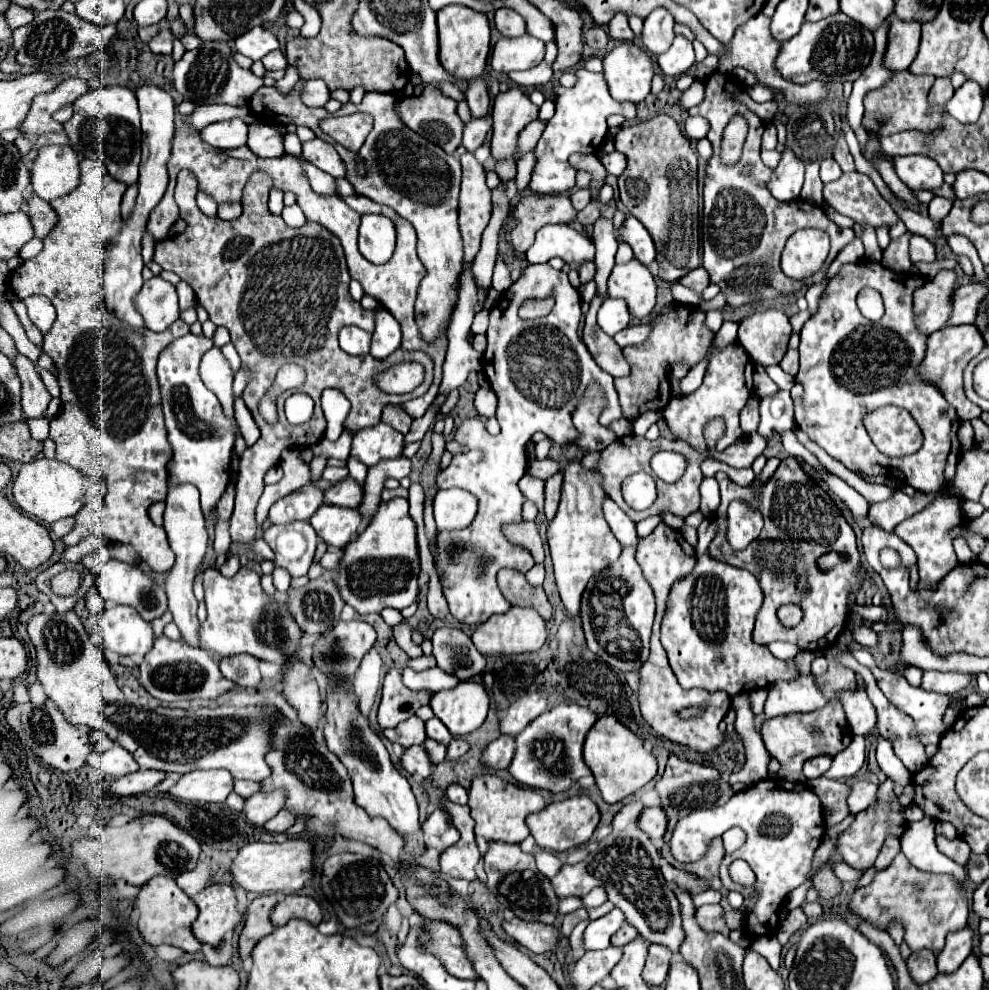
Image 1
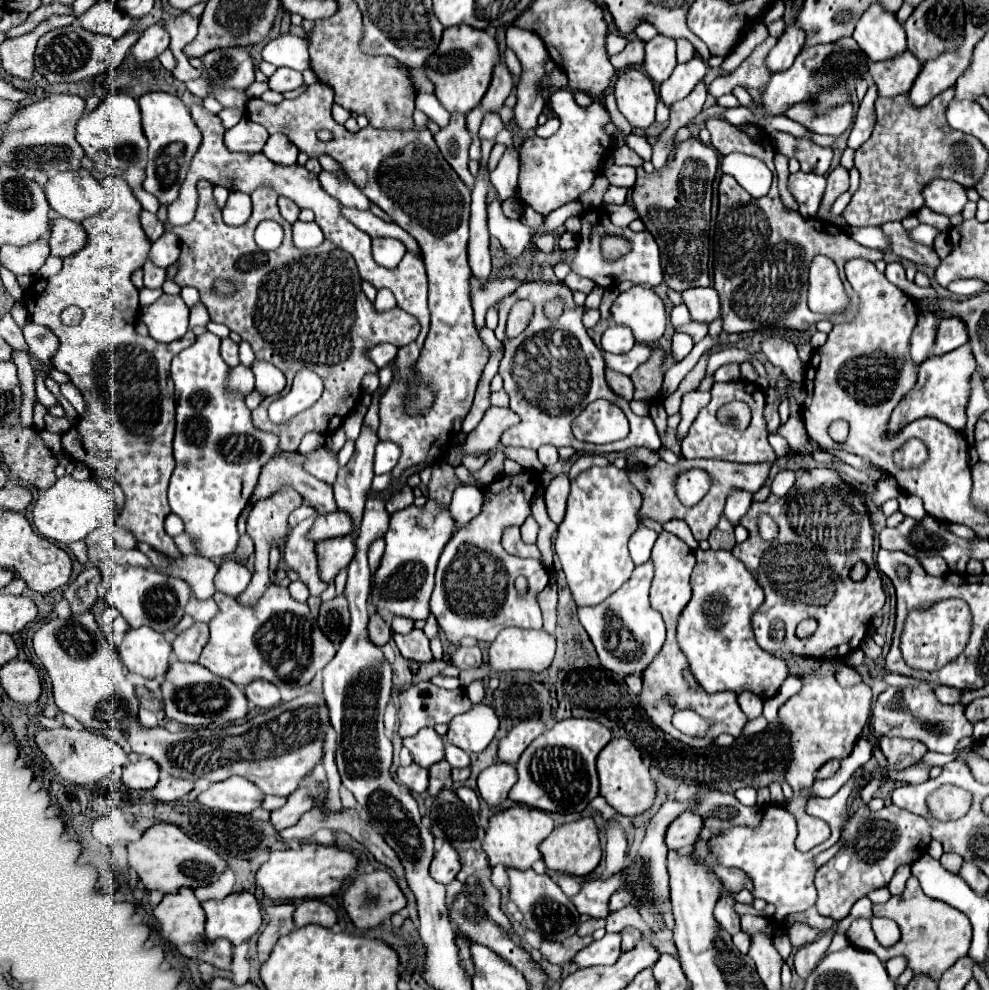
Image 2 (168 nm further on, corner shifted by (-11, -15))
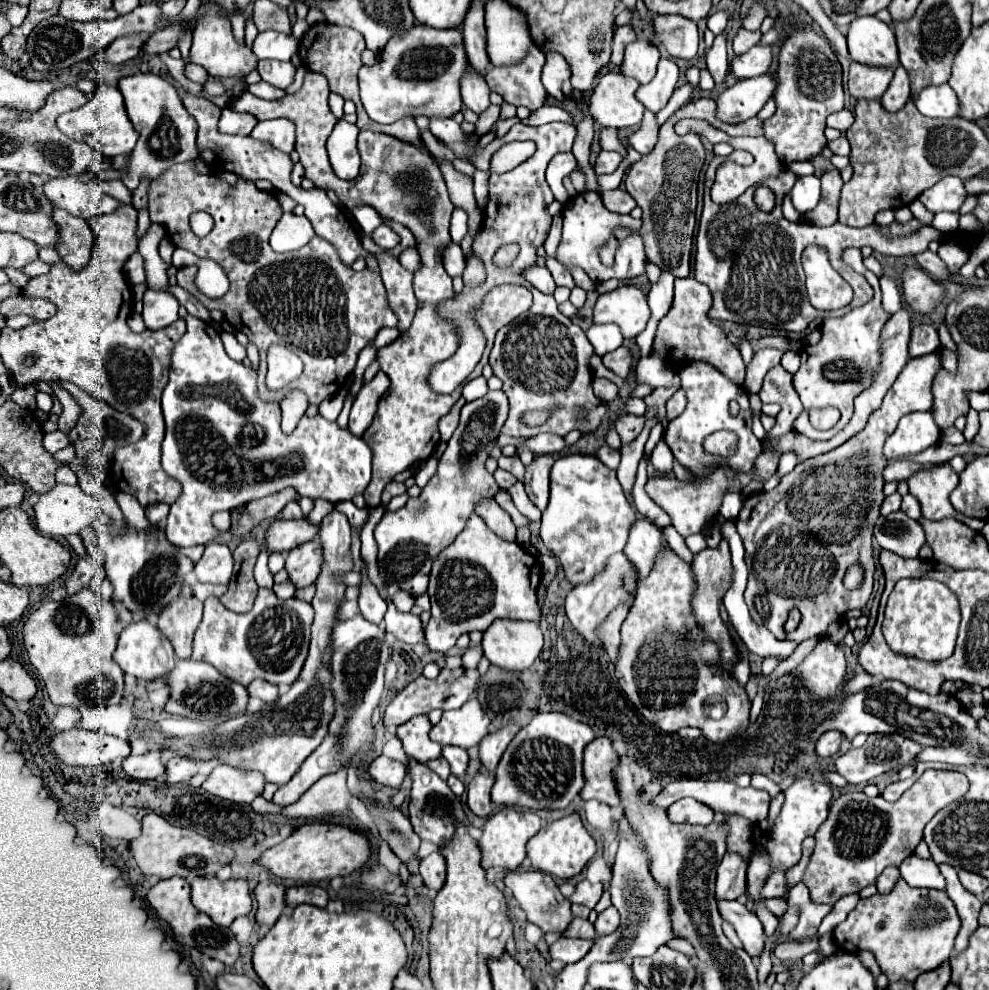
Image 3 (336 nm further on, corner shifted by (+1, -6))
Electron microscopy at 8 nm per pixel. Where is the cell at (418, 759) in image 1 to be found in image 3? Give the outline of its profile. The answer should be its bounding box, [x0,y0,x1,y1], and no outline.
[368,755,408,787]

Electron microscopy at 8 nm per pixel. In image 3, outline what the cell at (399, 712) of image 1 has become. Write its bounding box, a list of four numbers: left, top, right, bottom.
[384,669,478,729]

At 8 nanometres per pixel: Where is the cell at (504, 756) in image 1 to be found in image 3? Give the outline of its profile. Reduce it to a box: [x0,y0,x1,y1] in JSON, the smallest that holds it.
[468,769,494,817]

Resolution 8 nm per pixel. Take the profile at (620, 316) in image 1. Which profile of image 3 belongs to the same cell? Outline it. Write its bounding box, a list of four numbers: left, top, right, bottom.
[588,323,622,355]

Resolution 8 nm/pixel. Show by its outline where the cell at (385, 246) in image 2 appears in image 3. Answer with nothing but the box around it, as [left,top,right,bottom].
[372,225,400,249]

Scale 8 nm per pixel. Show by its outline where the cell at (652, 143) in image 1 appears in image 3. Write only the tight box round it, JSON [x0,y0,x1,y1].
[626,99,762,277]

